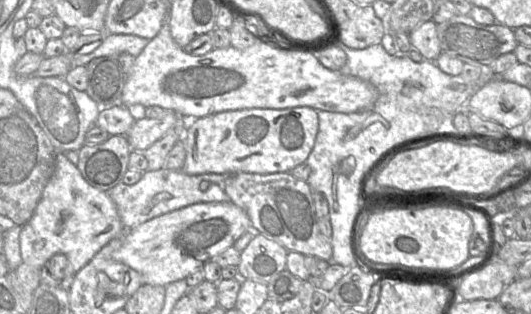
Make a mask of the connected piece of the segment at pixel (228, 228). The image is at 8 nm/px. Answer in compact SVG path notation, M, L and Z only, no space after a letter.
M230 200L197 203L150 219L131 230L125 230L123 244L119 250L113 253L112 257L115 261L137 271L145 284L167 286L175 281L187 278L197 270L203 270L208 262L233 246L249 230L252 230L252 228L248 215Z

